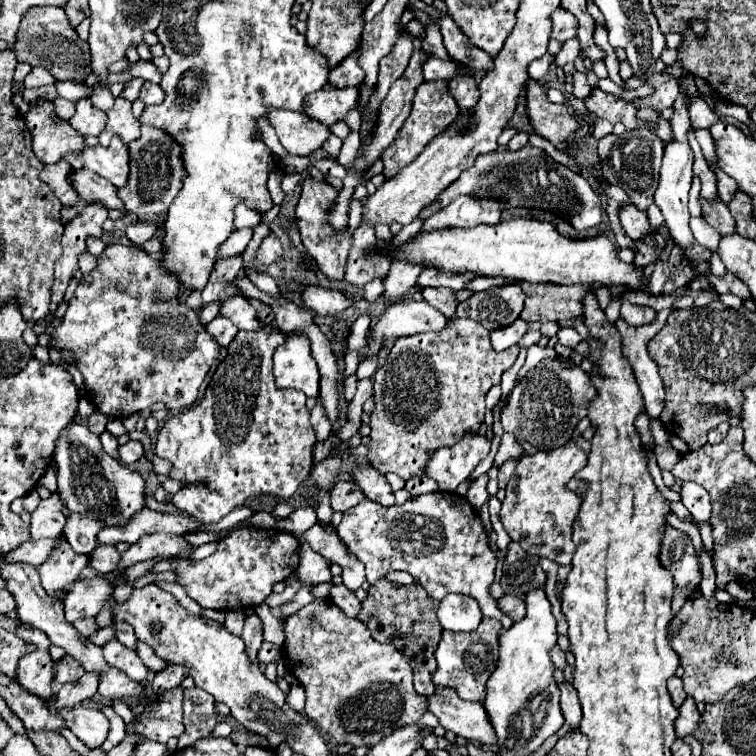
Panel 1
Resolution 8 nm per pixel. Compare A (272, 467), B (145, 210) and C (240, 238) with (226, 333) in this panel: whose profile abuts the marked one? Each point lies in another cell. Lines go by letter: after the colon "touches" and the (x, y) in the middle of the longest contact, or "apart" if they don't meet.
A: touches (233, 338)
B: apart
C: apart

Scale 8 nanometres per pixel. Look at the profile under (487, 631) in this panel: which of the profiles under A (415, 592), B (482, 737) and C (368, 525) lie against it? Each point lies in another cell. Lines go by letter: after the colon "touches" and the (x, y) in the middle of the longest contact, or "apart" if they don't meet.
A: touches (436, 662)
B: touches (459, 695)
C: touches (495, 619)

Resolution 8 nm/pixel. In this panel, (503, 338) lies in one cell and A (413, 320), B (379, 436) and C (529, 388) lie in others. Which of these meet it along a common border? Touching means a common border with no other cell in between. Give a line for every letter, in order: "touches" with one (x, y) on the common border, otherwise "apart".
A: apart
B: touches (495, 348)
C: apart

